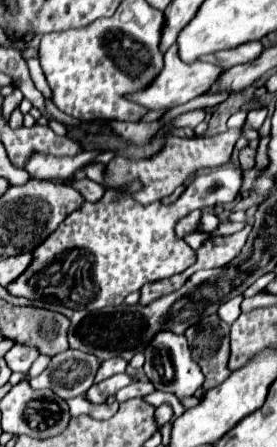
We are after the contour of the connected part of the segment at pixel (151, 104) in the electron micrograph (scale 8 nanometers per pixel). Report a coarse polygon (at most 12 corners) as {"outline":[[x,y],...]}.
{"outline":[[177,45],[149,89],[129,93],[149,111],[183,105],[209,89],[221,69],[183,63]]}

